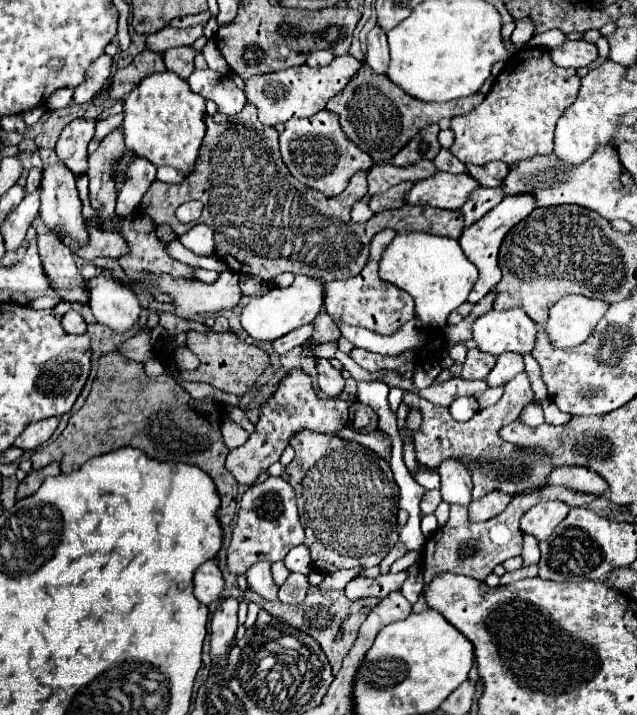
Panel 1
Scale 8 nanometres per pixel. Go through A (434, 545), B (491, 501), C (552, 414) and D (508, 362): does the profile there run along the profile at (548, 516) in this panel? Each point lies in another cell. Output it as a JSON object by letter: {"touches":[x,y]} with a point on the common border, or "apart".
{"A":{"touches":[536,504]},"B":"apart","C":"apart","D":"apart"}

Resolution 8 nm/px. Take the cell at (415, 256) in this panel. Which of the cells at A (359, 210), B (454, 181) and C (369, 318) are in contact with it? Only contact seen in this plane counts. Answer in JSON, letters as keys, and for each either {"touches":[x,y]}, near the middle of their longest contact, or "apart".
{"A":"apart","B":"apart","C":{"touches":[391,282]}}

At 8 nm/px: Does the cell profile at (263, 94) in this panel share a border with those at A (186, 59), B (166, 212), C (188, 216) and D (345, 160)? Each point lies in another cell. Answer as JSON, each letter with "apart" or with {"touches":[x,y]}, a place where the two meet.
{"A":"apart","B":{"touches":[258,115]},"C":"apart","D":{"touches":[305,117]}}

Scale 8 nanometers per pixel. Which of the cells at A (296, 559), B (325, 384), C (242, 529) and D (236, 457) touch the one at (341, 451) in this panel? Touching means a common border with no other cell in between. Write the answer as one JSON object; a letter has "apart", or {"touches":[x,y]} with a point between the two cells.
{"A":{"touches":[309,554]},"B":"apart","C":{"touches":[297,509]},"D":{"touches":[311,430]}}

